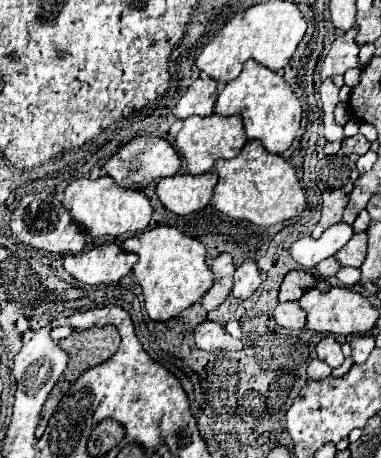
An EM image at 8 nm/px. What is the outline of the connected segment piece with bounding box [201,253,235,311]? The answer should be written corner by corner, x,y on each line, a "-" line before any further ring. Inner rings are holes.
221,253
219,257
213,259
211,271
215,275
215,283
213,283
213,287
201,299
201,305
207,311
213,311
215,307
219,307
227,299
227,295
231,293
231,287
233,287
233,271
235,271
233,259
227,253

